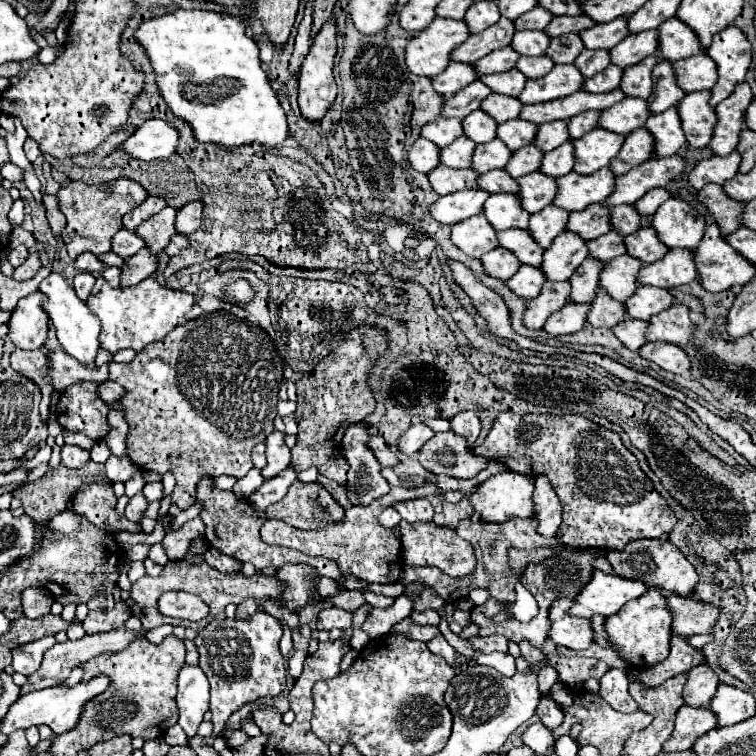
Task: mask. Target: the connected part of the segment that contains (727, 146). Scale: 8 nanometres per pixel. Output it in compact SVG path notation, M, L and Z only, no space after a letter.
M748 82L738 84L738 88L716 106L718 124L714 128L714 136L710 142L710 148L718 156L726 156L736 150L740 130L746 126L746 108L754 100L752 88Z

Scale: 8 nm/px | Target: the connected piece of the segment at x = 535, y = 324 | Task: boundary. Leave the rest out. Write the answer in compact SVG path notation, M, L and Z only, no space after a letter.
M546 282L542 292L528 302L528 308L524 312L524 324L528 328L540 330L542 324L552 316L552 312L558 312L570 302L570 282Z

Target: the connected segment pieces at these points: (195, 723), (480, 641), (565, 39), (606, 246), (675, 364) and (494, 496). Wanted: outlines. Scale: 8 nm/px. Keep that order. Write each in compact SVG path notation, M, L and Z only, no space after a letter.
M184 666L178 674L178 724L188 734L188 738L196 736L196 730L202 722L204 712L208 710L208 680L206 674L198 666Z
M474 636L468 640L476 652L490 654L494 650L508 652L508 640L504 636Z
M566 34L552 38L550 48L546 54L556 62L556 64L574 64L574 60L580 56L580 52L586 46L582 46L582 38L578 34Z
M610 230L608 234L590 240L590 242L588 242L590 256L594 256L594 258L598 258L598 260L602 260L602 262L610 262L610 260L616 258L616 256L626 254L626 244L622 244L622 238L624 238L624 236L618 236L618 232Z
M648 342L638 352L642 358L656 362L660 368L664 368L668 372L690 376L690 358L686 356L686 352L682 352L682 348L678 344Z
M518 472L490 476L470 496L474 510L486 522L506 522L512 516L534 516L534 478Z

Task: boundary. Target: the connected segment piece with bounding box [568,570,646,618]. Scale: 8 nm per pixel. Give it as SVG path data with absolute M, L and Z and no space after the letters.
M596 570L592 574L592 580L576 596L576 604L568 612L580 618L592 618L596 614L608 618L614 616L626 602L642 596L644 592L646 584L642 584L640 580L626 580L622 576Z

